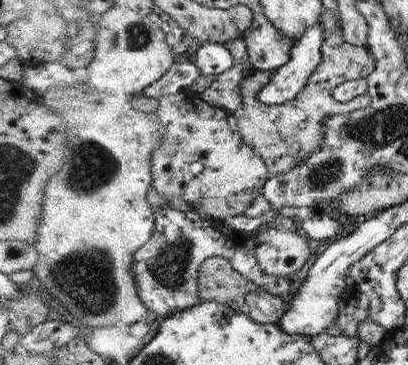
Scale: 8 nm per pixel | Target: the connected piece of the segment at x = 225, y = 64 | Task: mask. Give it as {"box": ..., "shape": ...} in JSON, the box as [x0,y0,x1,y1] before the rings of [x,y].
{"box":[196,43,236,76],"shape":[[[202,43],[196,53],[196,64],[201,67],[202,75],[218,76],[229,71],[236,63],[233,52],[224,43]]]}

